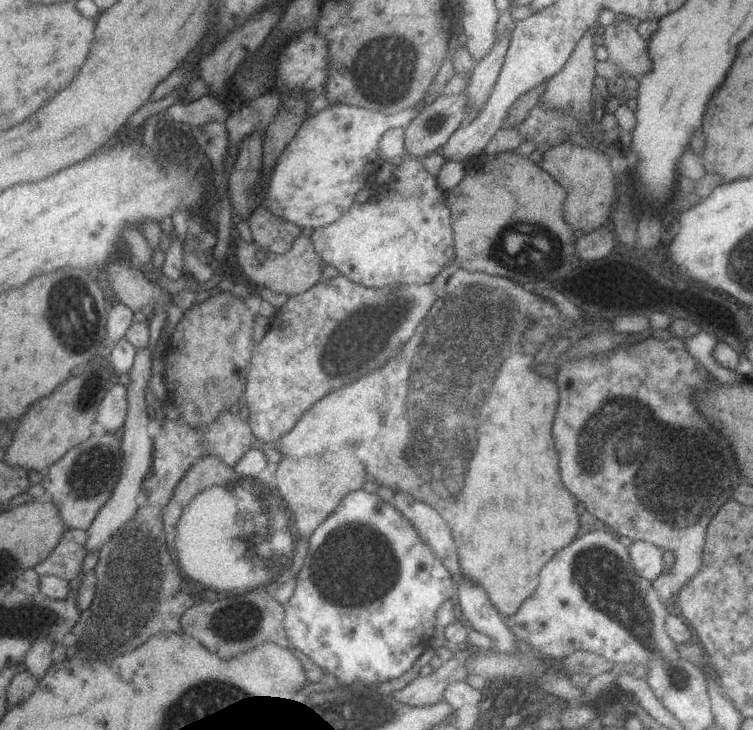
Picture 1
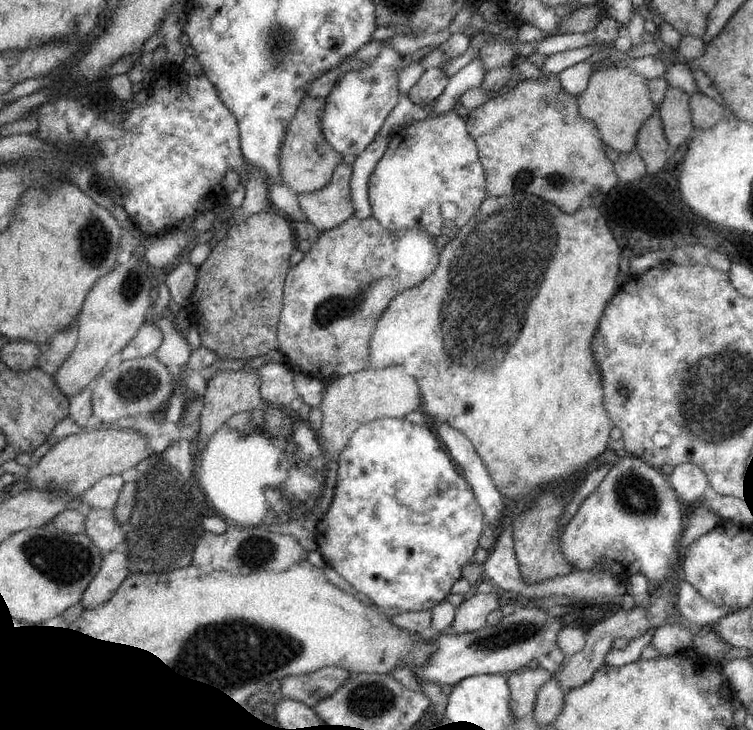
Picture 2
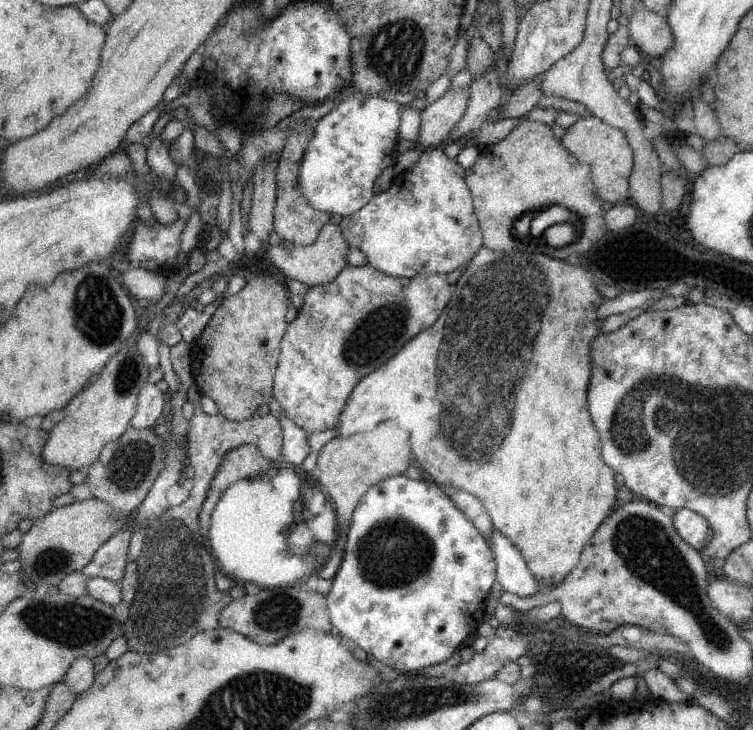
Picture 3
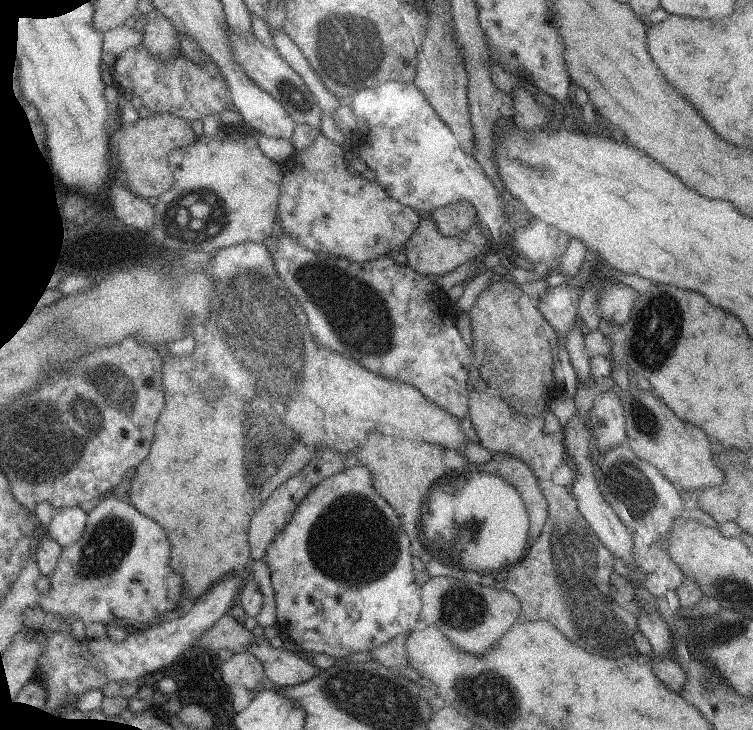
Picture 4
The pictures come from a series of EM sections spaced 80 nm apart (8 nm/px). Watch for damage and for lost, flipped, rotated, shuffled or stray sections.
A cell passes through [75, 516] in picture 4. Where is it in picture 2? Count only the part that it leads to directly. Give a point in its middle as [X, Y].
[688, 480]

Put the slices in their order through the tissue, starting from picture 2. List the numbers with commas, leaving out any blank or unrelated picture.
2, 3, 1, 4

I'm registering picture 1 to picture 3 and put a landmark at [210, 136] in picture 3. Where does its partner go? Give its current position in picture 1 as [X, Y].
[193, 140]

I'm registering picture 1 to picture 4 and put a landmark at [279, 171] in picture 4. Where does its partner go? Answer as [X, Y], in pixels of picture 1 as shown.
[449, 198]

